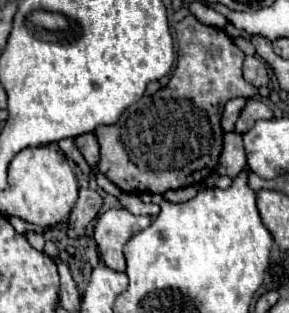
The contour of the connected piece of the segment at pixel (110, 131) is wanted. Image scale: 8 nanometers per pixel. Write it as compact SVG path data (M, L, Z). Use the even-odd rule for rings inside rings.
M186 16L176 26L178 34L178 64L166 88L158 90L154 96L142 96L138 102L128 106L120 120L112 126L98 126L94 130L100 142L100 172L112 180L122 192L150 192L166 194L170 190L186 188L206 180L218 166L224 148L224 130L220 126L222 106L230 98L258 96L258 88L242 78L244 52L230 40L224 30L204 26L194 16Z

